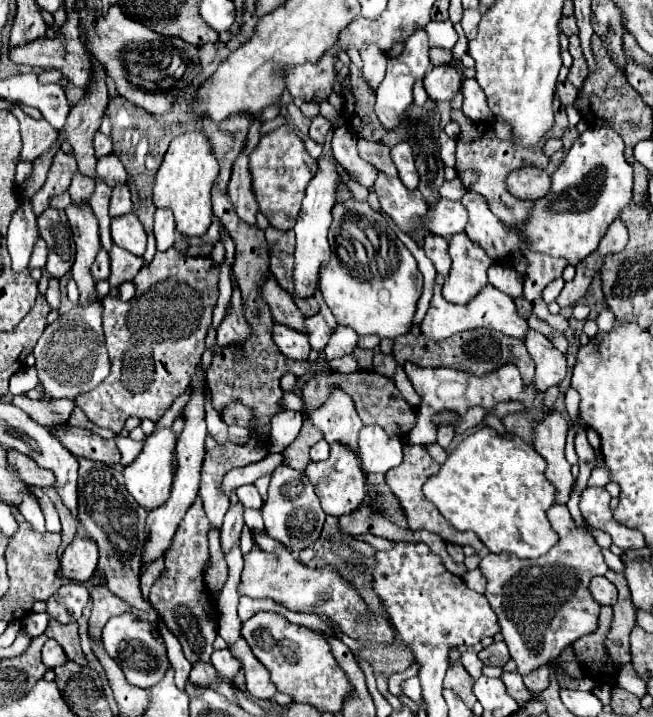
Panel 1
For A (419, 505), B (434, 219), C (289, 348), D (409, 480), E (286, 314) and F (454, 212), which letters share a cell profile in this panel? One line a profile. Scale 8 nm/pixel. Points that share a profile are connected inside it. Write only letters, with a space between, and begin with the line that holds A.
A D
B F
C
E

